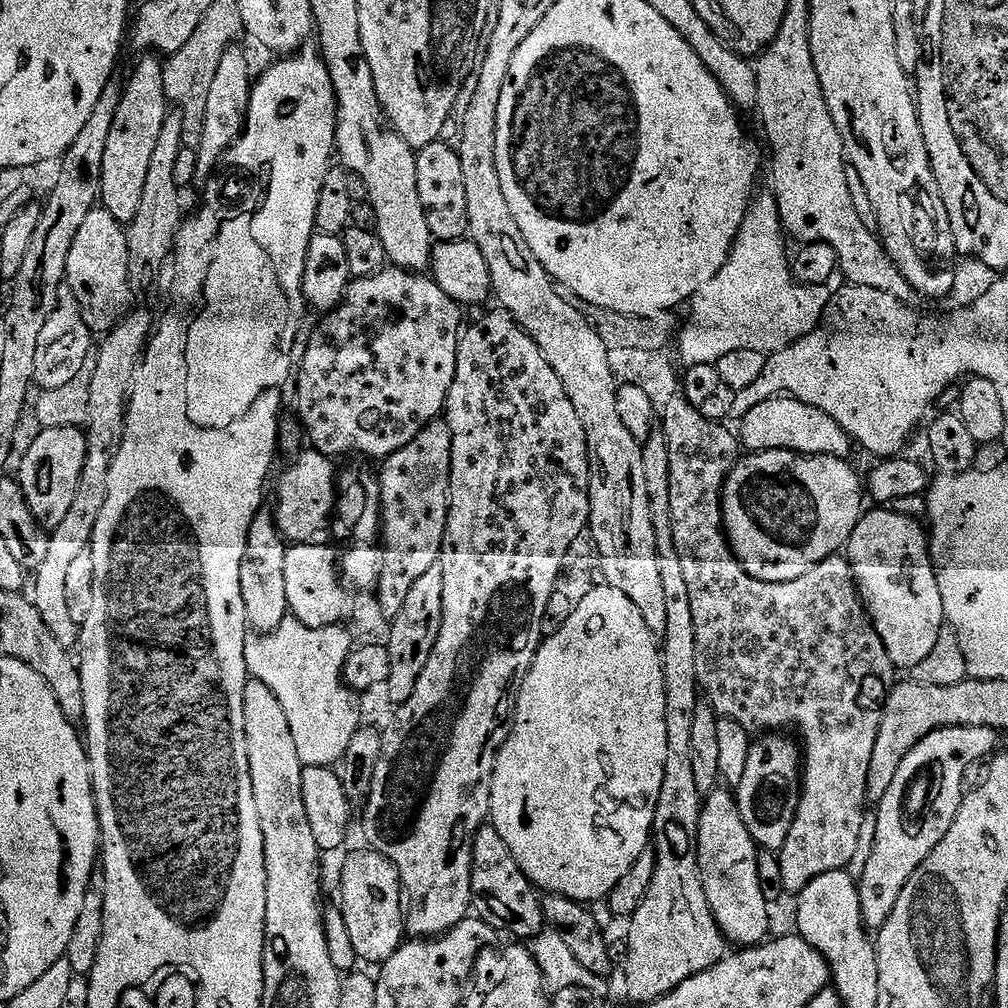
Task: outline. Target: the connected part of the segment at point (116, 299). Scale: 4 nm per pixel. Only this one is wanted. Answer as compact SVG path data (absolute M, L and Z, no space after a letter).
M97 206L90 214L86 214L86 222L82 222L82 230L78 230L78 235L74 237L74 246L70 246L70 258L66 262L66 288L74 294L82 310L82 318L93 334L111 332L126 315L126 309L129 307L128 296L130 297L128 234L125 225L113 218L103 206Z

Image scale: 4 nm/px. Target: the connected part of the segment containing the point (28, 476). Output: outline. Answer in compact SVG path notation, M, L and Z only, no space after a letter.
M81 427L42 428L27 448L20 464L18 481L34 517L47 529L54 529L66 518L74 504L88 453L87 435Z

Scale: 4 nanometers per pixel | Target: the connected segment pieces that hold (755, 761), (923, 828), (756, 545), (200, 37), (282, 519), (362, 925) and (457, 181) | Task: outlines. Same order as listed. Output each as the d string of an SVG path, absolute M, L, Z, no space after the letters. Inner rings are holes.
M768 734L749 747L738 785L740 813L752 839L761 849L769 848L772 854L779 853L790 834L790 826L794 826L802 791L802 752L784 736L787 735Z
M939 728L922 738L922 742L906 754L902 766L898 766L898 774L894 774L890 790L886 790L878 802L877 808L880 809L876 812L872 853L864 864L864 873L858 876L862 914L869 929L883 928L914 870L922 866L925 858L950 830L966 795L964 779L968 776L968 767L979 760L987 761L997 751L996 736L998 732L995 728ZM927 784L924 808L936 818L934 825L920 816L908 816L908 808L919 802Z
M774 450L768 452L753 452L741 455L728 475L728 481L724 483L724 531L728 537L728 543L732 545L732 551L736 554L741 566L754 578L762 582L794 582L794 578L802 578L815 564L820 564L828 556L837 555L847 545L849 536L852 535L854 526L858 526L860 517L865 511L865 493L862 491L862 480L848 469L848 460L835 460L832 456L802 456L799 452L787 452L786 450Z
M213 3L209 10L194 30L194 35L182 46L182 50L173 53L166 62L163 81L169 103L175 107L180 106L179 111L183 118L184 145L188 148L199 147L201 134L204 129L206 98L209 97L211 83L217 73L218 65L222 60L223 52L220 51L220 16L224 16L228 8L220 8L220 4Z
M304 450L295 457L296 460L280 476L280 485L276 488L276 508L274 515L276 525L280 528L280 535L285 541L292 544L306 544L317 539L320 531L329 527L334 516L336 498L338 495L338 471L329 457L323 456L321 452L315 450Z
M363 850L356 852L344 864L340 872L339 907L346 918L346 930L350 930L350 942L354 942L354 950L361 961L379 966L400 949L406 936L406 900L400 887L400 871L398 871L380 852Z
M439 140L419 149L415 173L418 176L418 194L427 214L427 225L437 241L461 239L468 232L466 188L459 153Z

